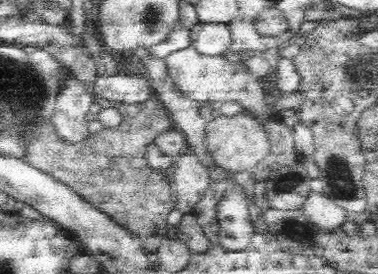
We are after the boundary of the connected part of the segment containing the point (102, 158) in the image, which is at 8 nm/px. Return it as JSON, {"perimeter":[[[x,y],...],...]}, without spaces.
{"perimeter":[[[158,98],[141,104],[116,103],[115,106],[121,111],[123,122],[113,128],[103,127],[79,144],[59,140],[52,124],[31,128],[29,133],[37,134],[37,138],[29,146],[25,160],[69,186],[80,198],[137,236],[145,251],[154,257],[166,238],[167,216],[176,207],[176,197],[169,175],[150,168],[146,151],[157,136],[173,128],[173,122]]]}

